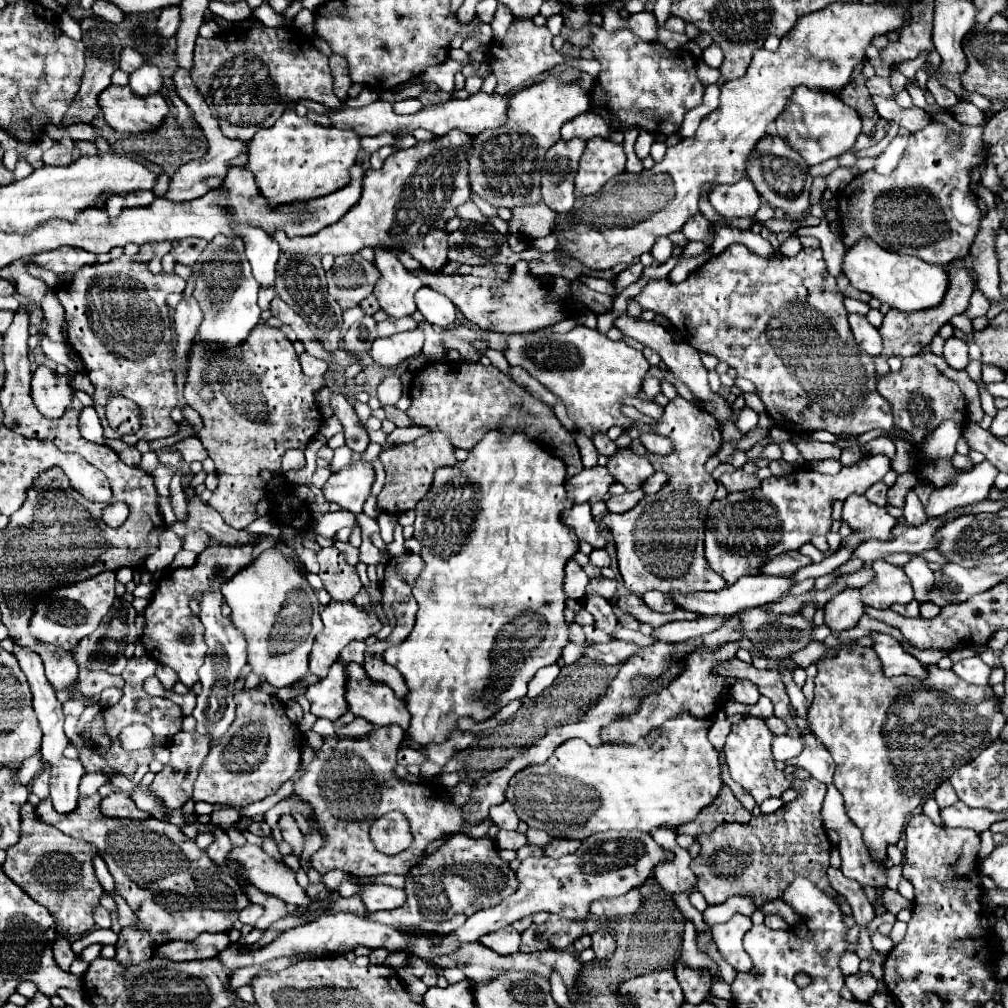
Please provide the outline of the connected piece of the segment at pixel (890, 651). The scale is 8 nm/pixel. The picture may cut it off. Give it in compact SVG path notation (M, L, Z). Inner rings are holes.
M871 633L875 645L873 649L877 651L881 663L883 663L883 671L889 677L895 675L911 675L917 679L925 679L927 677L927 665L923 665L919 659L915 659L911 653L907 653L903 649L903 645L893 639L891 635L883 635L883 633Z

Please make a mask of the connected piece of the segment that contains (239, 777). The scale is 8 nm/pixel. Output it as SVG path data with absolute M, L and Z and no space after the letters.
M261 689L253 691L239 691L235 695L237 703L237 719L231 723L225 737L221 737L219 747L213 747L199 769L199 779L193 789L193 801L207 801L213 805L251 805L263 801L265 797L273 795L293 773L299 769L301 763L301 731L299 727L287 719L285 705L275 697L267 695Z

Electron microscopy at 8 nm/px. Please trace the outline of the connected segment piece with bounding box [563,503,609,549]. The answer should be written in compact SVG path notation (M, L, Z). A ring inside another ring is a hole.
M589 503L583 505L573 505L569 511L563 513L563 521L567 525L573 527L573 531L577 533L577 537L581 541L587 541L593 549L603 549L609 541L601 535L599 523L593 519L591 515L591 507Z

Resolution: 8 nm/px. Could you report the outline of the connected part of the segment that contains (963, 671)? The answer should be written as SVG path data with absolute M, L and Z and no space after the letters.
M971 657L971 659L963 659L959 663L953 665L953 671L967 683L973 685L987 685L989 683L989 675L991 675L991 667L985 665L981 661L981 657Z

